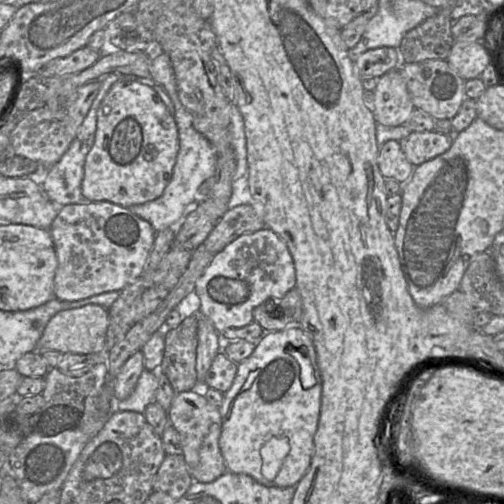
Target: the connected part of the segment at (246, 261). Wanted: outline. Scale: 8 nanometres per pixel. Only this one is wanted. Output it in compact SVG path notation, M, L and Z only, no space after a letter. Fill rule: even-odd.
M269 228L245 233L228 244L220 252L214 254L213 260L198 279L195 293L200 300L199 315L208 319L220 334L220 351L229 341L222 338L221 333L229 328L242 328L253 322L253 311L268 299L281 299L296 287L295 266L293 258L285 242Z

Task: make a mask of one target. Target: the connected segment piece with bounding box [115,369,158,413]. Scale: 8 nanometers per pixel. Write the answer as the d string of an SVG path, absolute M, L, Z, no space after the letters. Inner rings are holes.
M144 369L129 397L115 401L115 410L144 413L146 407L155 401L157 388L158 373Z

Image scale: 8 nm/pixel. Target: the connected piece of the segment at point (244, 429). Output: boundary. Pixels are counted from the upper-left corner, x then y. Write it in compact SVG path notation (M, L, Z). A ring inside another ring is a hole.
M299 325L282 331L265 332L252 354L238 364L230 389L219 408L219 447L227 471L245 474L267 487L295 487L308 471L314 454L314 435L320 417L322 378L313 342Z

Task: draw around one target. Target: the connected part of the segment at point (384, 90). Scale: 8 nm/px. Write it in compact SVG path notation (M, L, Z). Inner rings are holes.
M399 69L379 77L373 92L373 115L377 124L387 127L404 125L415 109Z

